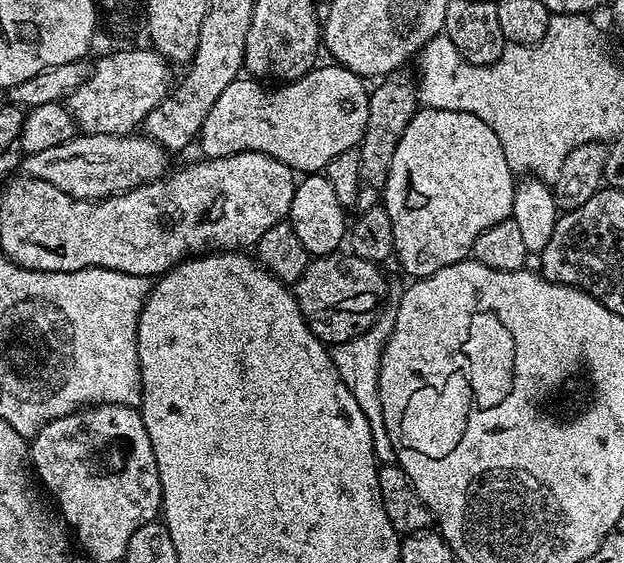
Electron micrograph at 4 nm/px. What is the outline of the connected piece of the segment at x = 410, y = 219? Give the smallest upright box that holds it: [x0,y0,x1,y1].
[383,109,516,280]

